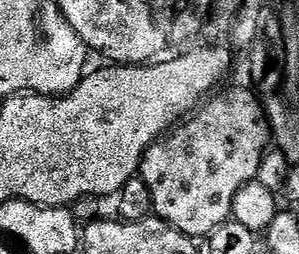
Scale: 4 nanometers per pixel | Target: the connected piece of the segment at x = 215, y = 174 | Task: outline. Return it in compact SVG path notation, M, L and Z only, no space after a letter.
M243 88L222 92L212 95L198 111L150 144L137 169L138 179L143 179L143 188L151 199L152 210L169 227L187 236L205 238L215 228L228 223L233 198L246 184L256 179L263 153L269 148L269 124L264 109L262 112L255 101L256 93L246 92Z

